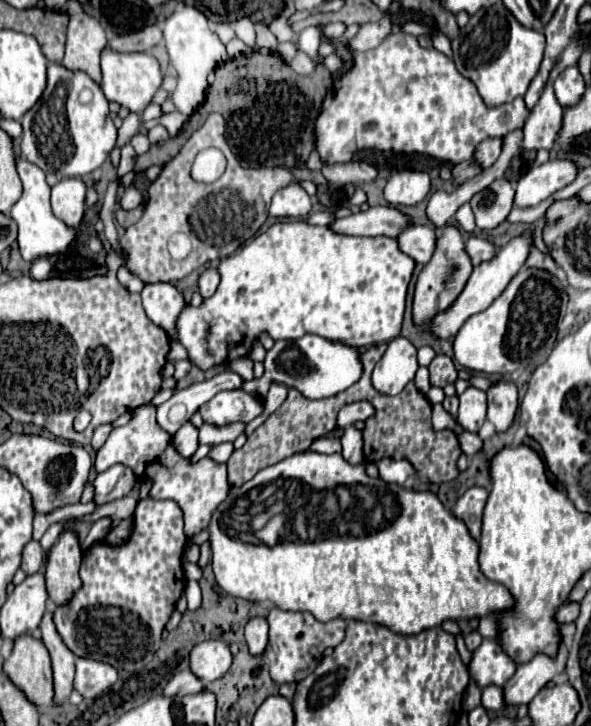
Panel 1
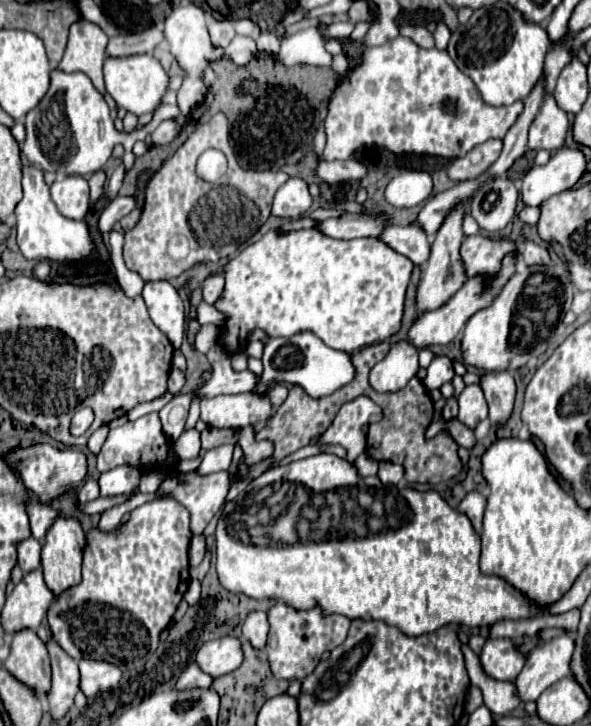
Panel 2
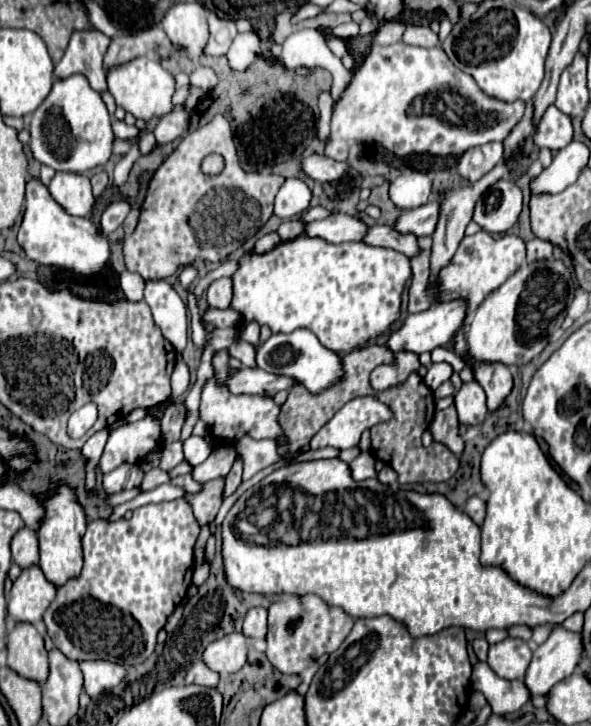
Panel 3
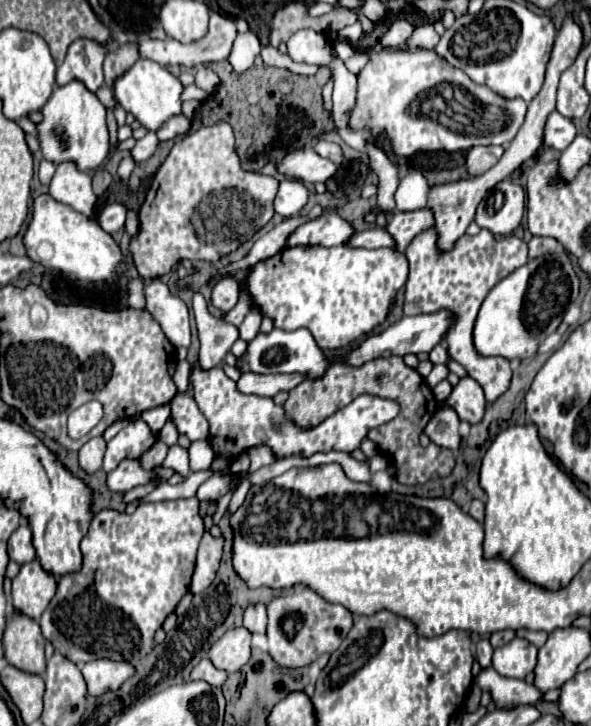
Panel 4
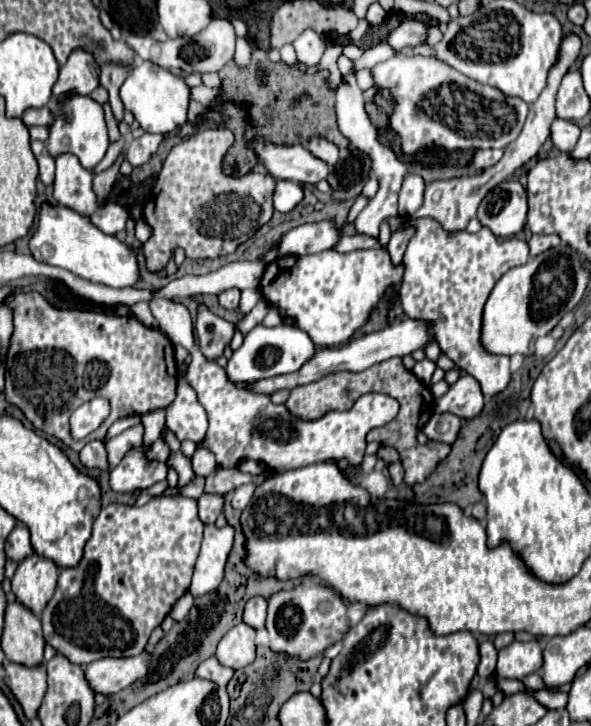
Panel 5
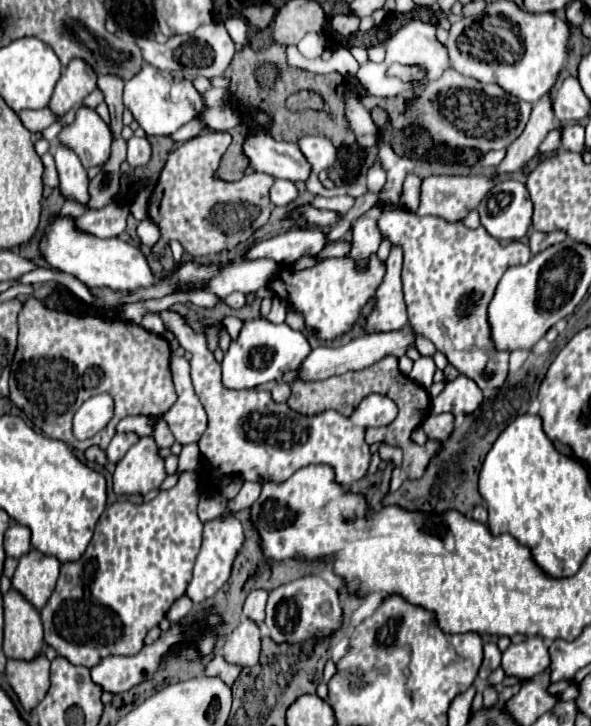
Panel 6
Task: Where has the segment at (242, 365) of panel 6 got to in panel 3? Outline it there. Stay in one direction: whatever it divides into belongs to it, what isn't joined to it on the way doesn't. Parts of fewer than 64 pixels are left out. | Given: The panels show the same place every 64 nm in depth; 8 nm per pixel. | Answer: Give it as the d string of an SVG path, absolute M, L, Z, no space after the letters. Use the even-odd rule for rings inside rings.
M298 328L290 334L272 334L264 344L258 346L256 366L272 374L292 376L296 382L302 382L312 394L322 392L324 388L332 386L342 378L342 366L338 354L324 348L320 340L306 328Z

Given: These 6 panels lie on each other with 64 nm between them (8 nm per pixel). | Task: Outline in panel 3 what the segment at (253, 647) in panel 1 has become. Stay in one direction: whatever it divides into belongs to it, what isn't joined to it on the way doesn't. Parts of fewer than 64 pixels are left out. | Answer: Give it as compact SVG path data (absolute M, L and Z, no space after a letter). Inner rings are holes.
M250 608L244 618L244 634L250 638L264 638L266 636L266 610L264 608Z

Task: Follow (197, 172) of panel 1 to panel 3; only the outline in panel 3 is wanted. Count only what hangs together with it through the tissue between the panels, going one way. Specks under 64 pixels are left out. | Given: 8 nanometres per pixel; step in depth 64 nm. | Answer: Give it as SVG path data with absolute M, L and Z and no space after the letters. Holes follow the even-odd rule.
M216 154L204 158L204 162L202 162L202 170L206 174L218 174L222 168L224 168L224 160L222 160L222 156L216 156Z

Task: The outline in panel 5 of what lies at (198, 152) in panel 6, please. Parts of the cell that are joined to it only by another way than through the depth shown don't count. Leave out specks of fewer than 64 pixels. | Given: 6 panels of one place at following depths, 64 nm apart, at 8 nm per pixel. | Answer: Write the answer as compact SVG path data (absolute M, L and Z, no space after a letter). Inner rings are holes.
M201 127L194 136L182 140L170 150L156 180L156 186L162 188L144 204L144 218L154 232L152 238L144 244L144 258L150 270L164 268L176 246L182 246L188 258L218 258L230 254L272 218L272 190L276 186L276 180L270 174L248 172L242 178L232 178L222 172L223 157L234 140L235 137L228 128Z

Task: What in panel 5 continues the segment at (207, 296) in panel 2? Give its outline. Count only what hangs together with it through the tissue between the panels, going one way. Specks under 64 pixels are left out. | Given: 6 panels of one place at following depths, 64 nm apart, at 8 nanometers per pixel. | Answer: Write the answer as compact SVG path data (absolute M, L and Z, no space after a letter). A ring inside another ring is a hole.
M236 288L226 290L226 292L222 292L222 294L218 296L218 300L220 300L220 304L222 304L224 308L236 310L238 304L240 304L240 290L236 290Z

